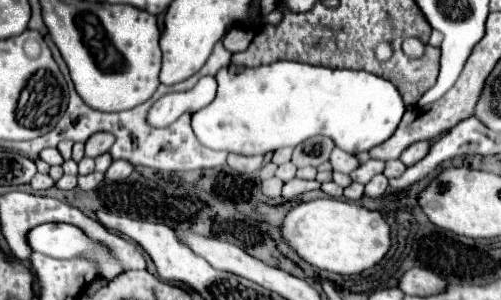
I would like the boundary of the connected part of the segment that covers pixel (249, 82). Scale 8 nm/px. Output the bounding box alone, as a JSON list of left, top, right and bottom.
[150,61,406,155]

